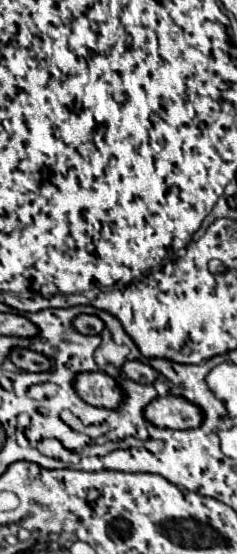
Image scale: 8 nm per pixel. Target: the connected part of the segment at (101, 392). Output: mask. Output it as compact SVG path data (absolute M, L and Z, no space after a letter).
M95 371L95 373L81 373L75 379L75 389L79 397L95 407L115 409L123 401L123 387L111 375Z

